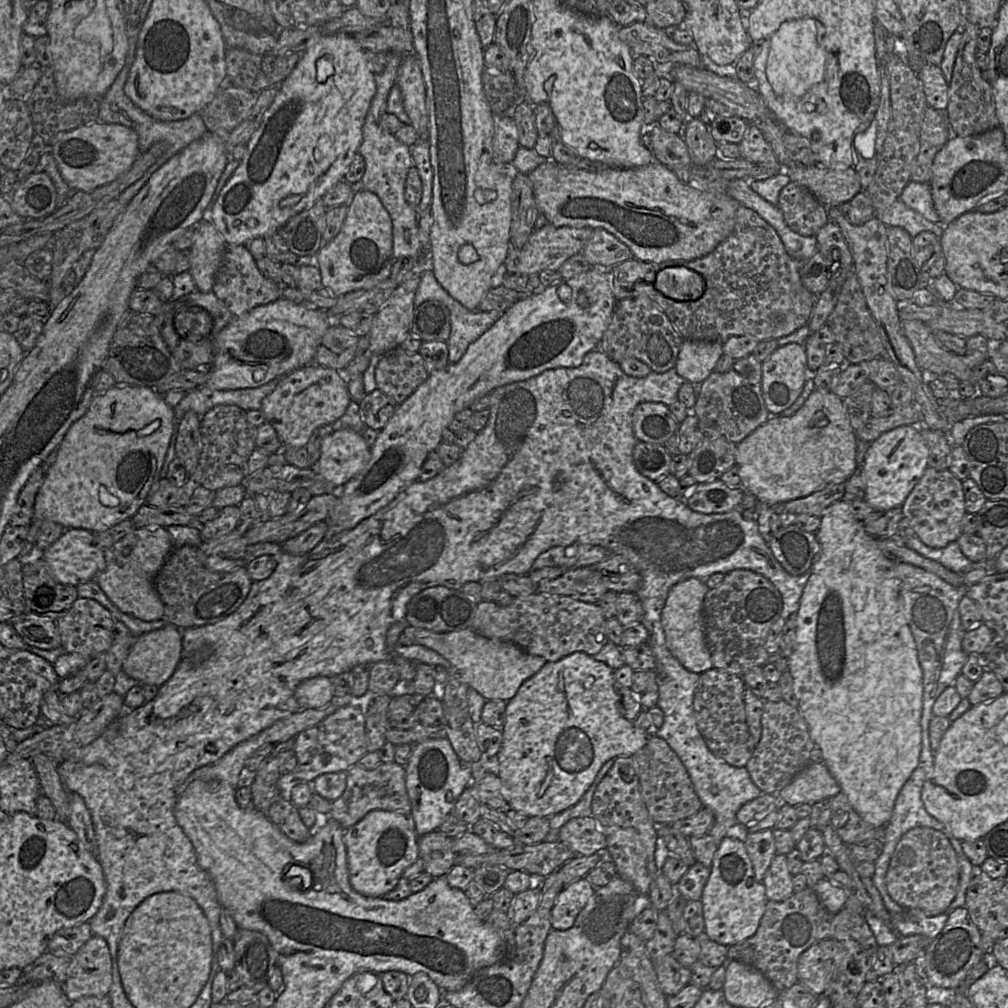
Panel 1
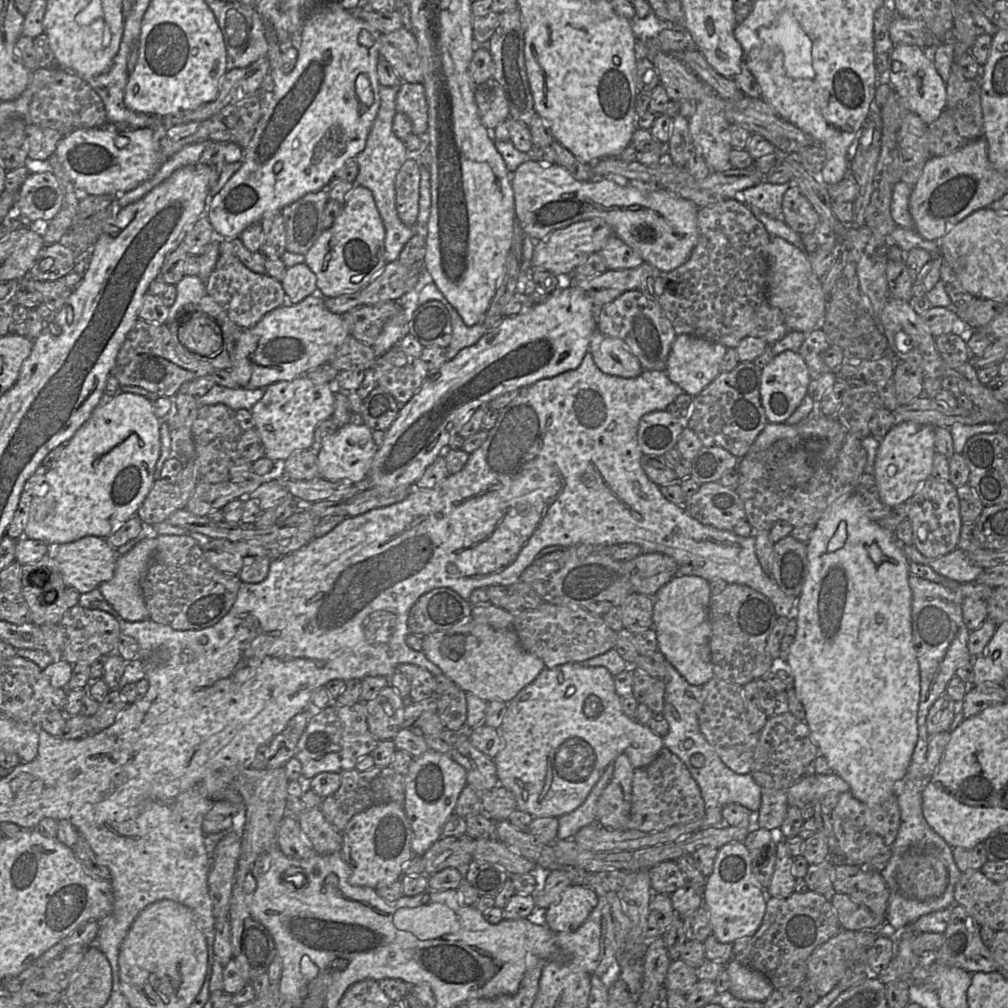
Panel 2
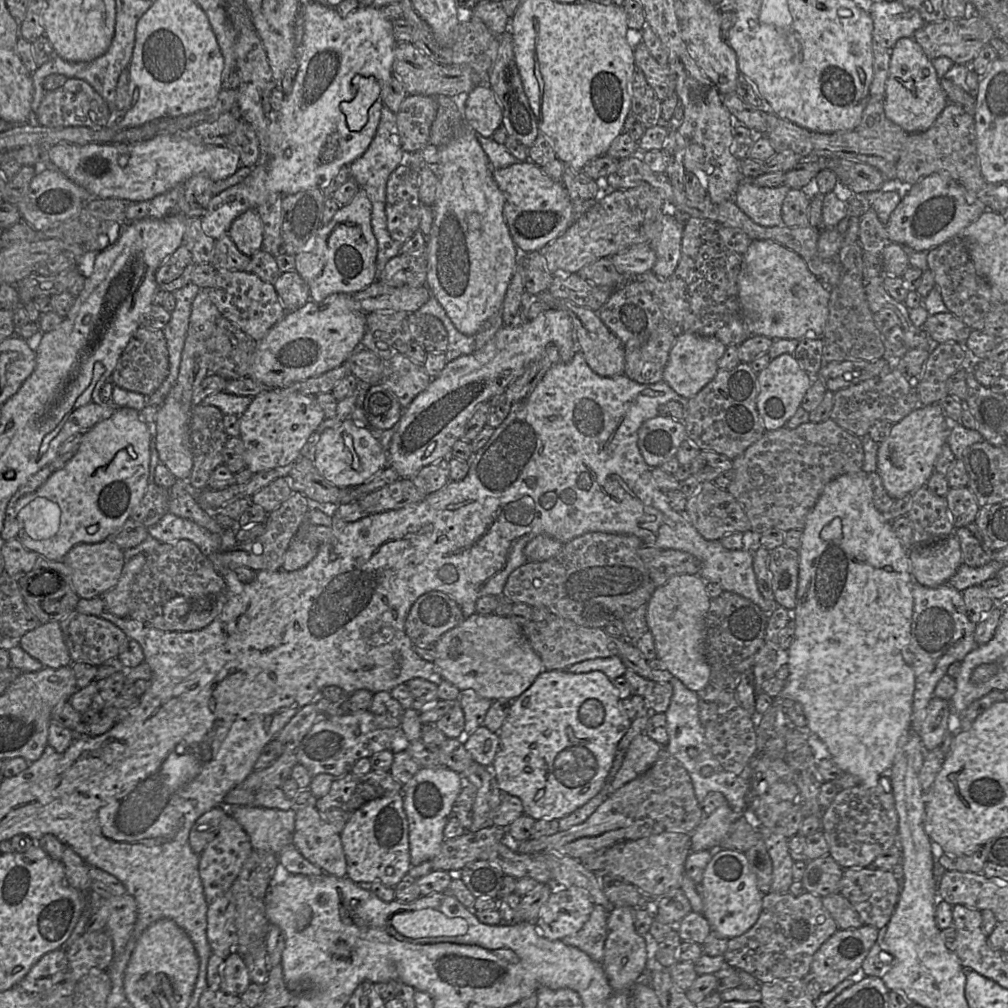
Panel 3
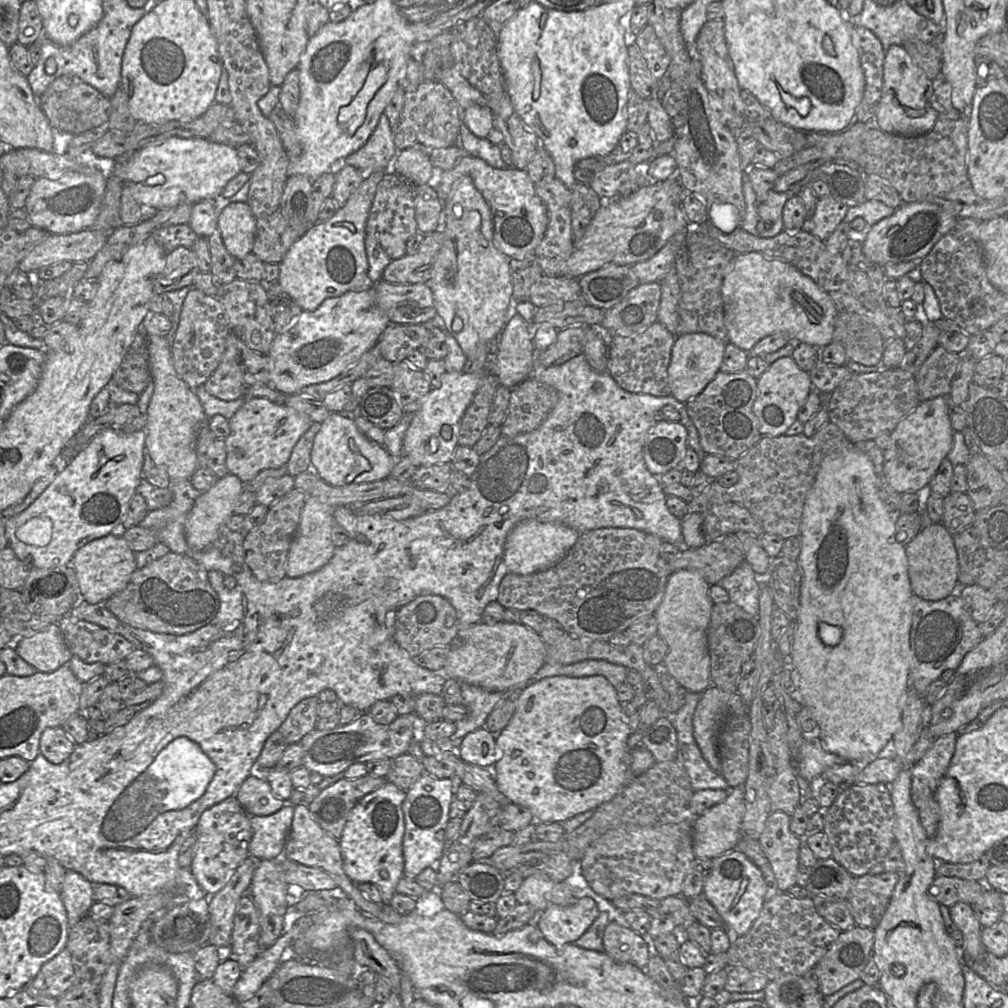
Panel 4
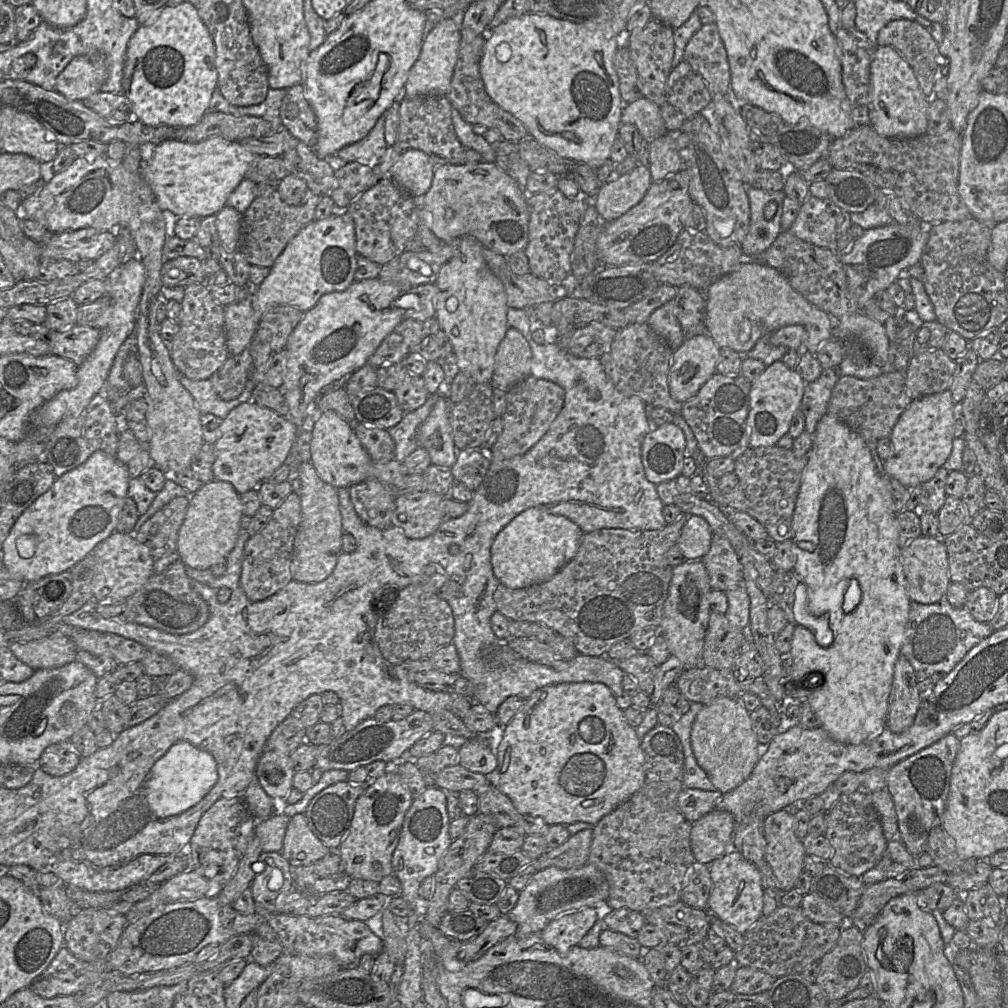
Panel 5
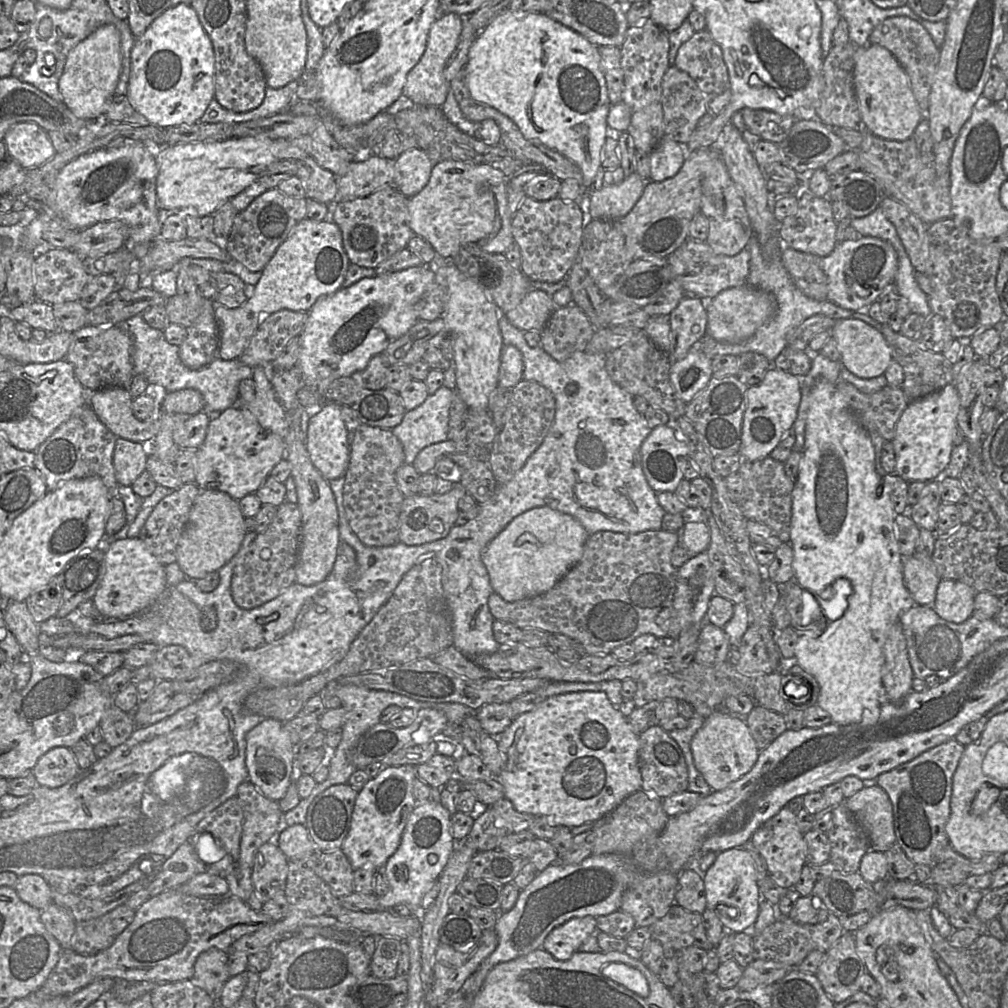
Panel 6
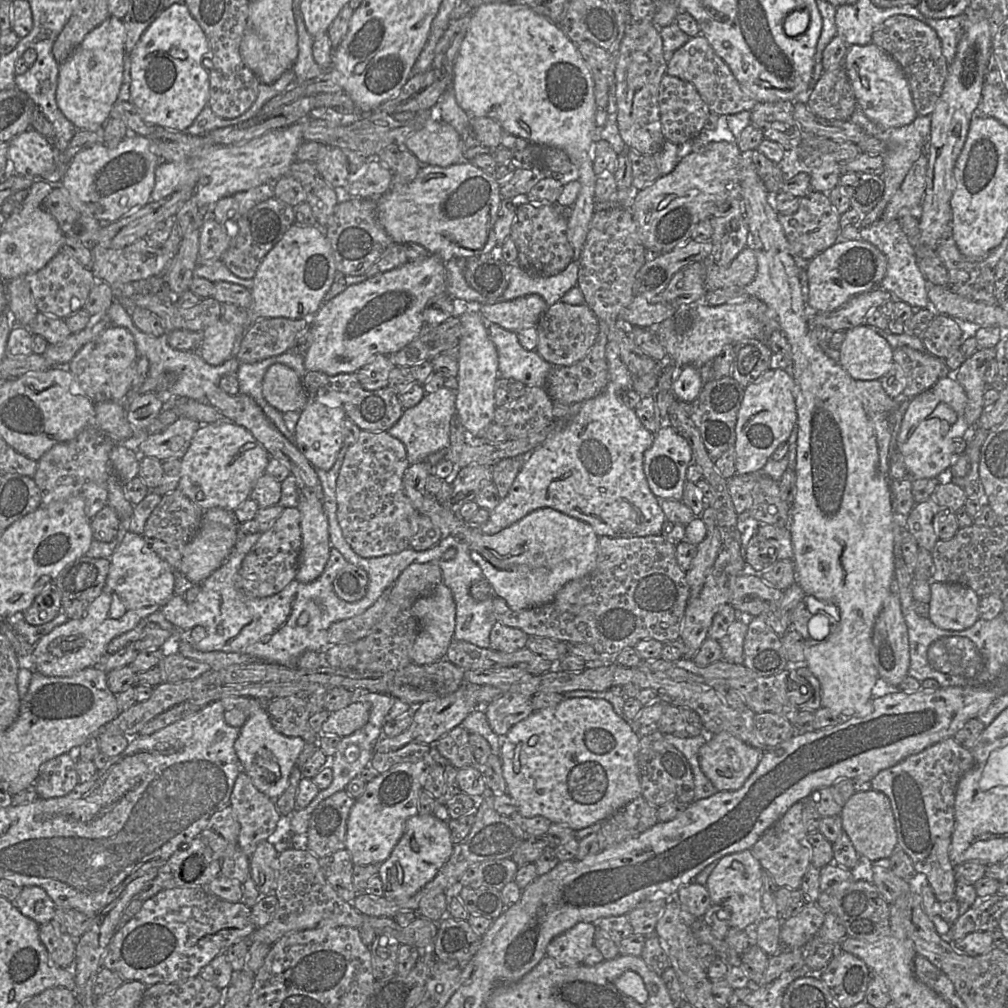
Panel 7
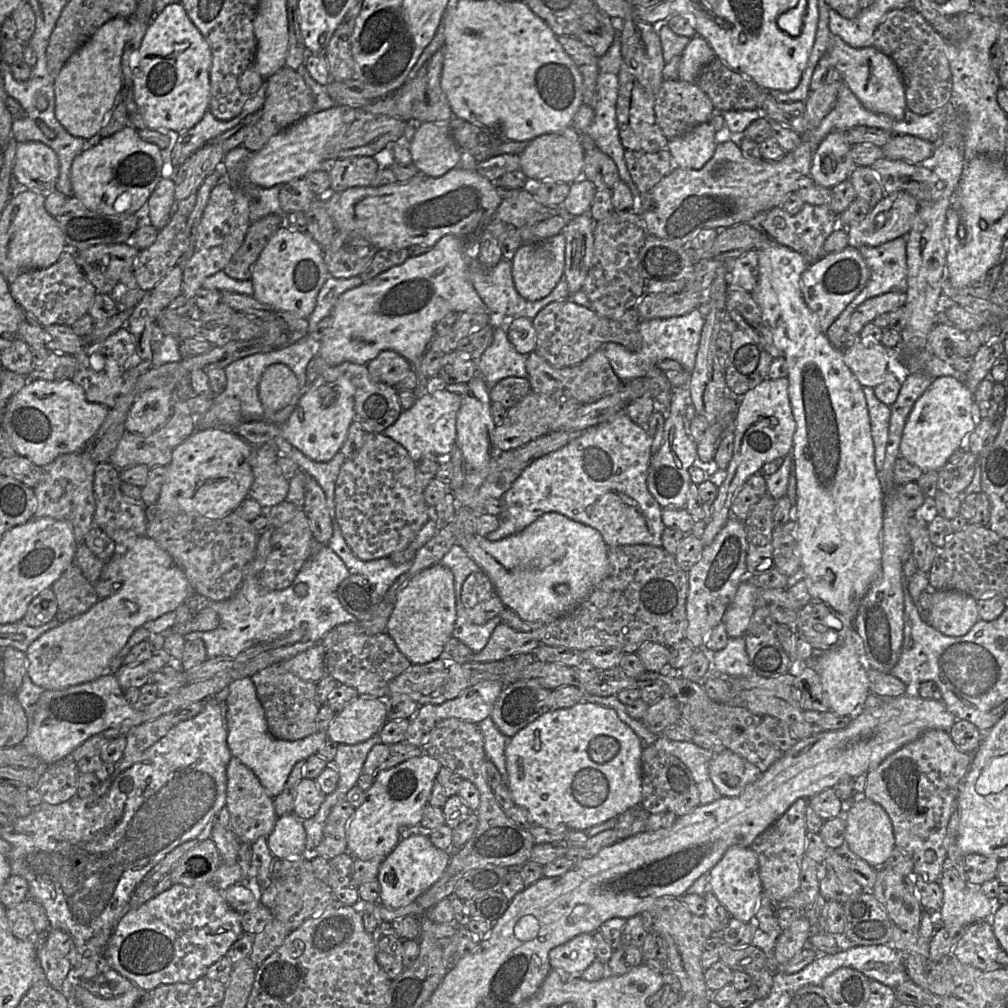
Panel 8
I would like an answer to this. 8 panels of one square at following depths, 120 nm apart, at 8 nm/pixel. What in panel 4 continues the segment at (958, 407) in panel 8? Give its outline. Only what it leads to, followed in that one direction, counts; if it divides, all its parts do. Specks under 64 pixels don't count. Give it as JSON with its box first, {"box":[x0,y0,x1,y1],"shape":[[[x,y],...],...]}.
{"box":[883,396,954,494],"shape":[[[939,396],[919,402],[891,432],[889,445],[883,451],[883,473],[892,488],[901,494],[905,492],[916,493],[928,485],[952,447],[953,434],[954,431],[948,415],[948,396]]]}

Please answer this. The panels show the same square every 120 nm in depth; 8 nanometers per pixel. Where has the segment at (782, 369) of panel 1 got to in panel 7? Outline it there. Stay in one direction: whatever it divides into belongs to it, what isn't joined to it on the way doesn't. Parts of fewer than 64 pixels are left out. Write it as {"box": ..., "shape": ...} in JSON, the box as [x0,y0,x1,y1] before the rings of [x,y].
{"box":[735,370,797,474],"shape":[[[769,370],[744,390],[735,427],[735,467],[737,474],[762,471],[779,445],[788,441],[797,423],[795,380],[785,370]]]}

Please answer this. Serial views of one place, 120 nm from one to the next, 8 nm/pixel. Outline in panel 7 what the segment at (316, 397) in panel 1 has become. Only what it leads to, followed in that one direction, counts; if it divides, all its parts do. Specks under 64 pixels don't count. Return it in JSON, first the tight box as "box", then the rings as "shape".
{"box":[177,421,269,511],"shape":[[[224,421],[202,424],[181,458],[177,489],[203,510],[220,507],[235,511],[250,497],[256,481],[266,472],[269,459],[264,446],[243,426]]]}

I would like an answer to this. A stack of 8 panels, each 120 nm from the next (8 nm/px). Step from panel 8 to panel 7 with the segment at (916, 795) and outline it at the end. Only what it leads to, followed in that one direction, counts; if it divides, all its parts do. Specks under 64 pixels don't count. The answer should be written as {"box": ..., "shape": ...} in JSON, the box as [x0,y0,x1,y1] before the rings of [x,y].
{"box":[871,737,973,902],"shape":[[[948,737],[880,771],[871,780],[872,789],[884,793],[890,800],[897,845],[910,857],[916,872],[926,875],[939,902],[955,899],[956,880],[949,855],[955,826],[956,789],[973,763],[971,750],[954,737]]]}

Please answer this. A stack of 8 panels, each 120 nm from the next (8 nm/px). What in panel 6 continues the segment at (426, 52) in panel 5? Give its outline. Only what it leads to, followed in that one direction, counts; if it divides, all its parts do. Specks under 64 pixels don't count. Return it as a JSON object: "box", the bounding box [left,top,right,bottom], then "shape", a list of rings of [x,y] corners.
{"box":[402,12,462,108],"shape":[[[447,12],[441,14],[432,24],[427,38],[426,48],[418,63],[409,71],[402,94],[416,105],[435,106],[440,108],[447,97],[449,82],[443,71],[447,60],[454,52],[462,31],[462,17]]]}

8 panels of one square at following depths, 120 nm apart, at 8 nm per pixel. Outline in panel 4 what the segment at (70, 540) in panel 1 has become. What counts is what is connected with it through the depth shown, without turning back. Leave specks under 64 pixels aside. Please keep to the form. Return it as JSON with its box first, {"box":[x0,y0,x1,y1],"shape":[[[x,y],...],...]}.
{"box":[71,525,137,604],"shape":[[[121,525],[111,533],[96,538],[79,548],[71,559],[71,565],[76,573],[80,596],[90,604],[104,602],[111,596],[122,591],[130,580],[132,573],[137,569],[135,552],[121,537]]]}

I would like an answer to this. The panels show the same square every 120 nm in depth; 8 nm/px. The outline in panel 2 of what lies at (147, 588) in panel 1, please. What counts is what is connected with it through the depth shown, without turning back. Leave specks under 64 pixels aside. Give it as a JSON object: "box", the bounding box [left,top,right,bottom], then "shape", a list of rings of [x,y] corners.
{"box":[99,534,158,622],"shape":[[[154,534],[146,535],[130,551],[123,555],[119,555],[113,578],[99,586],[100,592],[106,601],[126,621],[137,622],[149,619],[149,612],[145,605],[141,590],[141,582],[156,550],[158,543],[157,536],[158,535]]]}

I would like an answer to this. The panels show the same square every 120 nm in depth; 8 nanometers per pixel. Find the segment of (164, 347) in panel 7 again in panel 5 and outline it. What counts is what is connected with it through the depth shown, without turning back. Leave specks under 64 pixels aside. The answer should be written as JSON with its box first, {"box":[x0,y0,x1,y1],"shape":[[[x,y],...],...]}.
{"box":[179,372,257,419],"shape":[[[217,372],[207,379],[190,380],[184,375],[180,375],[179,380],[192,395],[201,414],[211,413],[220,419],[224,419],[232,409],[241,403],[250,401],[252,391],[257,384],[249,377],[243,392],[237,398],[224,401],[216,393]]]}

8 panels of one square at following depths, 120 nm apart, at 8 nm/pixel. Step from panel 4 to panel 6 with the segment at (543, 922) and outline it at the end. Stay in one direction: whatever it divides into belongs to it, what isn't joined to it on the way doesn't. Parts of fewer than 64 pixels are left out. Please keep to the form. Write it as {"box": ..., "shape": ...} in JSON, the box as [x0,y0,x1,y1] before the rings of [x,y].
{"box":[542,916,597,961],"shape":[[[593,916],[572,918],[554,928],[545,938],[542,948],[560,961],[567,961],[597,929]]]}

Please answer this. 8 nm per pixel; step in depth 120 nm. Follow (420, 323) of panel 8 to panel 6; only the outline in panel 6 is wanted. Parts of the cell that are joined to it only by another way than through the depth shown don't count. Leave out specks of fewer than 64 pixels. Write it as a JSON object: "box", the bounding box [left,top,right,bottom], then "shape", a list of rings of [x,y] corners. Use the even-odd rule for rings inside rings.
{"box":[296,264,556,395],"shape":[[[423,264],[363,278],[349,287],[320,297],[307,312],[299,335],[296,366],[304,385],[315,388],[322,395],[333,380],[364,370],[373,356],[380,355],[417,322],[415,305],[435,283],[435,278],[434,268]],[[530,290],[522,301],[512,310],[505,313],[509,322],[522,331],[541,331],[556,306],[552,296],[542,290]]]}

